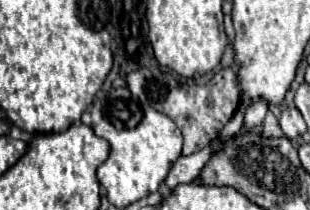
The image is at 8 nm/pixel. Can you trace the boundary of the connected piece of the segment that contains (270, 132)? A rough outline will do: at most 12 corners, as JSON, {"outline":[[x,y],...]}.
{"outline":[[271,111],[263,120],[261,135],[273,138],[284,136],[277,117]]}

